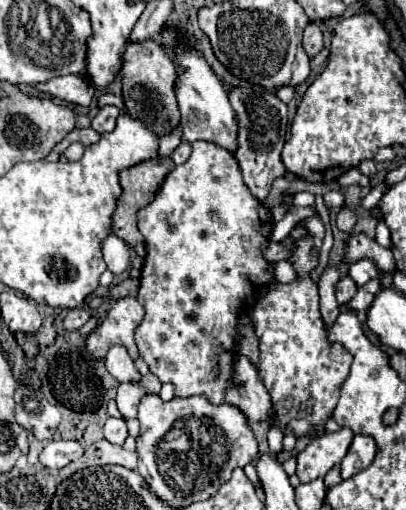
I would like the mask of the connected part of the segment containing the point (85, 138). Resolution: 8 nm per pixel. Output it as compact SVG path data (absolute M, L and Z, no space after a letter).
M87 127L87 129L73 129L61 143L57 143L53 149L57 151L57 153L63 153L71 143L83 143L85 147L87 145L93 145L93 143L97 143L99 141L99 133L95 133L91 127Z

